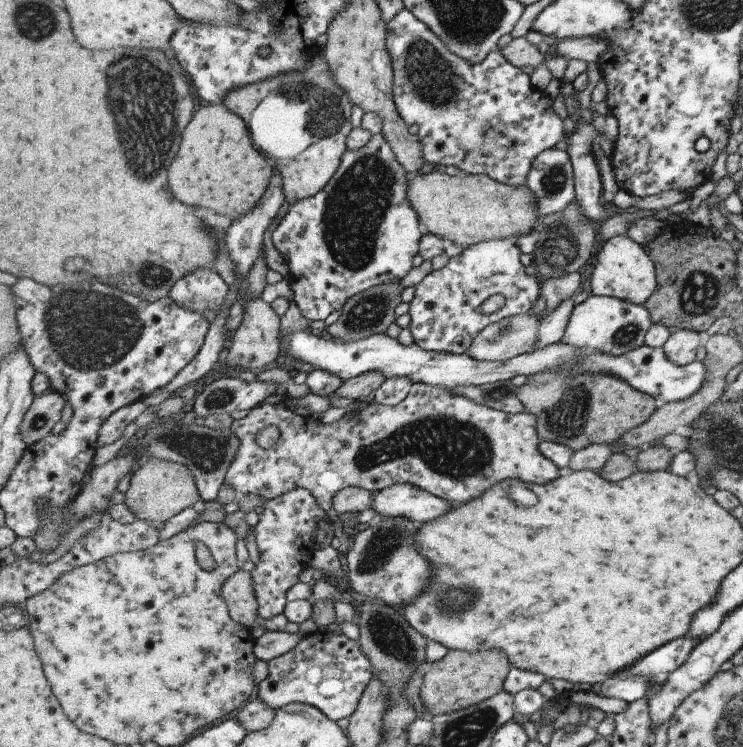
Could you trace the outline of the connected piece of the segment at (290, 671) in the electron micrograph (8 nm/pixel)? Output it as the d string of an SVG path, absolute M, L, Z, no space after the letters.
M317 629L312 634L303 636L297 648L289 650L287 654L271 660L268 664L270 673L260 682L259 693L254 697L259 697L259 700L269 704L273 710L279 710L292 703L306 703L319 708L335 721L345 717L350 718L355 713L374 676L371 660L363 654L363 648L357 641L347 638L342 632L325 629Z

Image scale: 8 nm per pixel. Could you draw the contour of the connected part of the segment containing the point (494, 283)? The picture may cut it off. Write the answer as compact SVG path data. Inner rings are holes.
M491 240L471 245L464 249L458 256L452 257L440 270L431 271L417 286L414 299L410 304L411 321L409 328L413 332L413 338L418 346L427 351L443 352L445 354L465 354L471 349L471 344L478 339L487 326L501 322L505 318L530 312L539 297L541 297L542 283L537 276L525 274L525 266L521 264L521 250L517 248L517 240ZM489 296L503 296L506 303L503 309L493 314L483 314L479 306Z

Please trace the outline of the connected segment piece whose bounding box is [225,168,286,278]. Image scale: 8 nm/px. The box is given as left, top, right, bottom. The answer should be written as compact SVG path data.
M275 168L273 180L270 181L271 188L269 188L267 194L263 196L263 200L261 200L251 212L247 212L245 216L239 216L239 218L233 222L233 226L227 230L225 242L227 242L229 256L231 256L231 260L235 262L235 272L237 272L239 278L247 278L247 276L249 276L251 268L253 268L255 262L257 262L257 258L261 256L261 252L264 252L263 244L265 244L267 228L269 228L271 220L278 214L279 208L283 206L283 202L286 201L282 188L282 178L281 172Z

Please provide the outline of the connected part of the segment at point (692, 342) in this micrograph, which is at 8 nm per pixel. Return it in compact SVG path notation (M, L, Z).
M681 328L679 332L674 332L665 340L662 347L663 354L675 364L690 364L695 361L696 349L701 346L705 338L705 332Z

